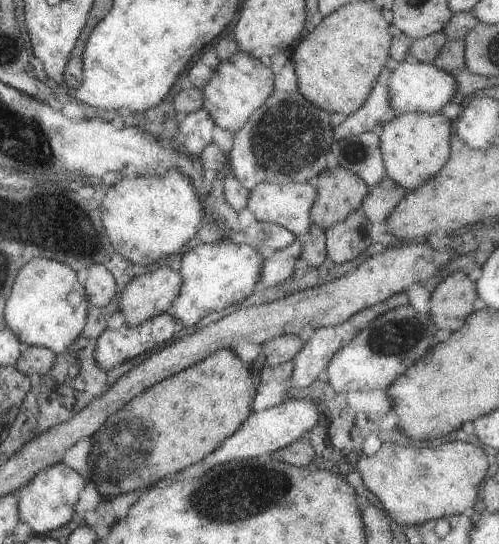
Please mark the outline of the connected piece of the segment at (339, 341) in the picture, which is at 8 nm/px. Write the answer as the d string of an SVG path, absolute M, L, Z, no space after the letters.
M405 292L394 294L383 302L356 312L341 324L336 324L332 327L317 327L313 330L311 338L303 344L302 349L291 359L290 362L293 365L293 370L286 383L289 387L298 389L308 387L312 382L317 380L318 374L326 369L330 358L333 358L333 355L341 346L346 345L359 331L362 331L370 322L373 322L374 318L380 317L380 314L386 313L388 310L404 307L408 304L409 299Z

